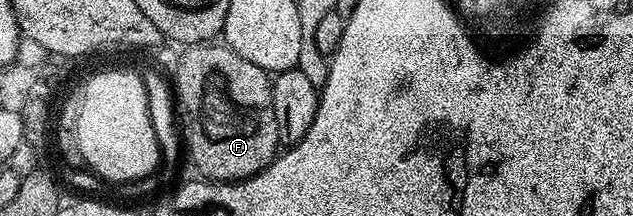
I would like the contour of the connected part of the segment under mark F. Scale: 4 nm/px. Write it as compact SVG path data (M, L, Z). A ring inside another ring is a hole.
M224 43L190 45L184 50L177 65L175 97L185 108L183 117L183 145L202 178L210 181L242 181L263 171L279 152L279 127L275 127L273 82L264 69L247 63L243 55Z

